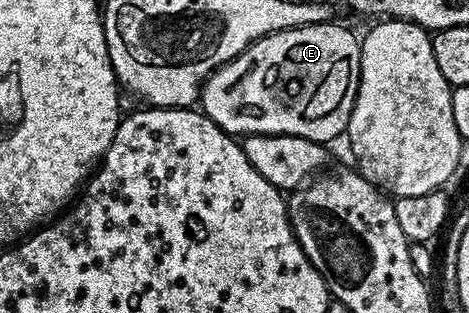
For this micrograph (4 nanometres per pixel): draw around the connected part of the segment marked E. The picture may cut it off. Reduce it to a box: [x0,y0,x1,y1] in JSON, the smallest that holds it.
[199,23,361,145]

